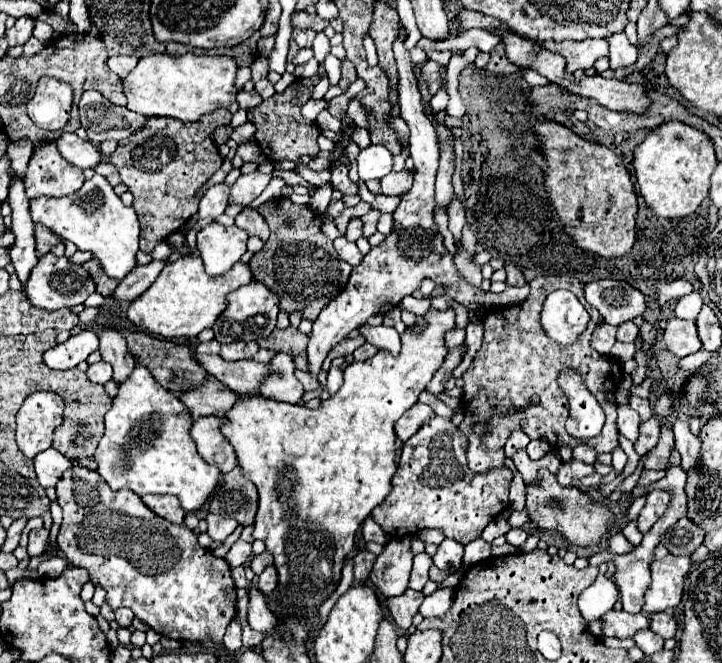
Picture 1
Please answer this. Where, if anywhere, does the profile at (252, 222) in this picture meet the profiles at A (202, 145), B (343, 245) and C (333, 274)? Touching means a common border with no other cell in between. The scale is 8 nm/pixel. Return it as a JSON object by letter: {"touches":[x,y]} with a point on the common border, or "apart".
{"A":"apart","B":"apart","C":{"touches":[266,222]}}

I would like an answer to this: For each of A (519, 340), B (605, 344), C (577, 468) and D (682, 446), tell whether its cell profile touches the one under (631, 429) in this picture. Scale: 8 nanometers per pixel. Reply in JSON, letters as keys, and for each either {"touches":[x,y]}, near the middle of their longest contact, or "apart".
{"A":{"touches":[616,419]},"B":"apart","C":"apart","D":"apart"}

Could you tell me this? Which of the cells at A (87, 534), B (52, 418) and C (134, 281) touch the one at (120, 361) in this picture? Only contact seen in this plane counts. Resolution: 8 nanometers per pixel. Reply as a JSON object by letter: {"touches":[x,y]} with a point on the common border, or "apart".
{"A":"apart","B":"apart","C":"apart"}

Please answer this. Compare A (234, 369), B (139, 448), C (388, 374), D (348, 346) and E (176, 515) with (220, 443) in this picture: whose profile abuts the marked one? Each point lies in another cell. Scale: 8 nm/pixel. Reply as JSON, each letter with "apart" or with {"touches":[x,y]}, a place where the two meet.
{"A":"apart","B":{"touches":[199,453]},"C":{"touches":[227,440]},"D":"apart","E":"apart"}

